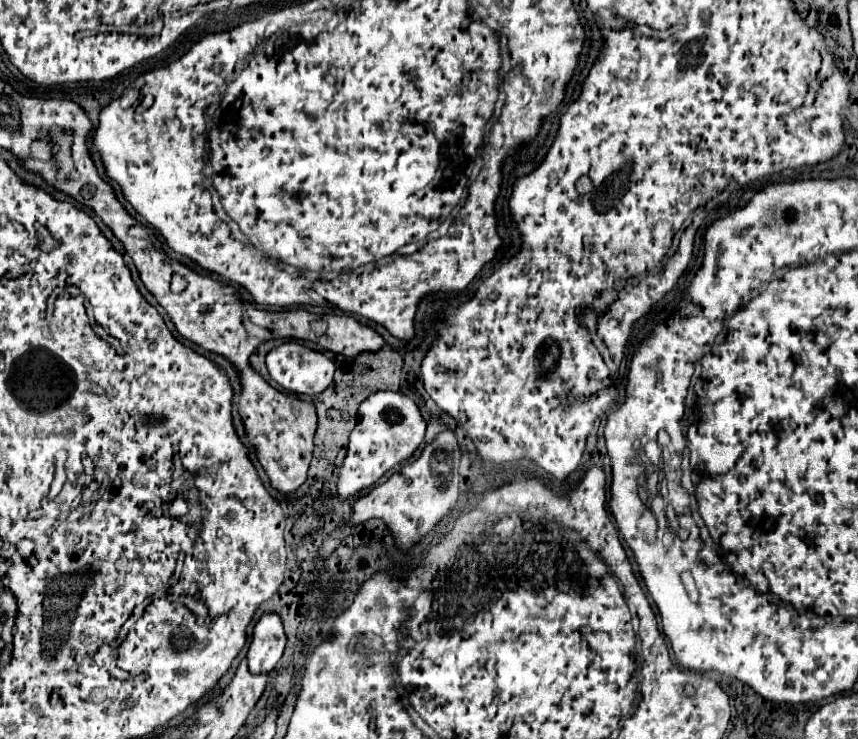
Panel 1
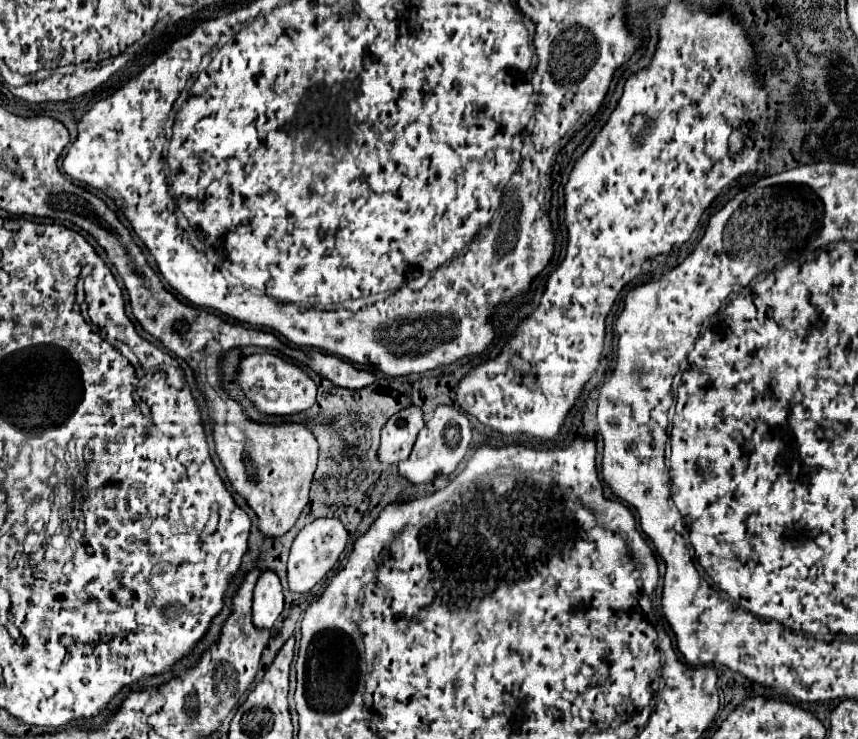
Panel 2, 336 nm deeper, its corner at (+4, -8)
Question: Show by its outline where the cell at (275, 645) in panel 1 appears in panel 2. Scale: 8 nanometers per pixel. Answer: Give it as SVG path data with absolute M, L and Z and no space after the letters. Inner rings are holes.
M262 571L254 587L252 621L256 627L272 627L284 607L282 585L274 571Z

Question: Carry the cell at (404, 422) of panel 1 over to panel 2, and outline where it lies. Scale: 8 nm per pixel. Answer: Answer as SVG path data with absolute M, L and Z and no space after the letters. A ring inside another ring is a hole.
M412 405L388 419L388 423L382 429L382 445L380 445L380 461L382 463L400 463L408 459L412 445L424 427L422 409Z

